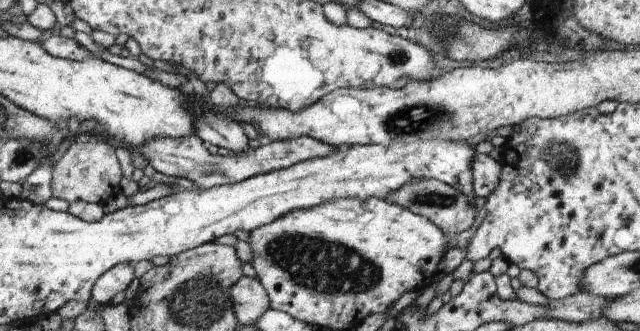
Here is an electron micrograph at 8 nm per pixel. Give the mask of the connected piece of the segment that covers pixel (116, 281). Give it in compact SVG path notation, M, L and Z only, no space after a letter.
M120 263L100 275L100 278L93 285L91 298L100 306L111 304L112 298L117 293L125 291L135 279L133 266L128 263Z

